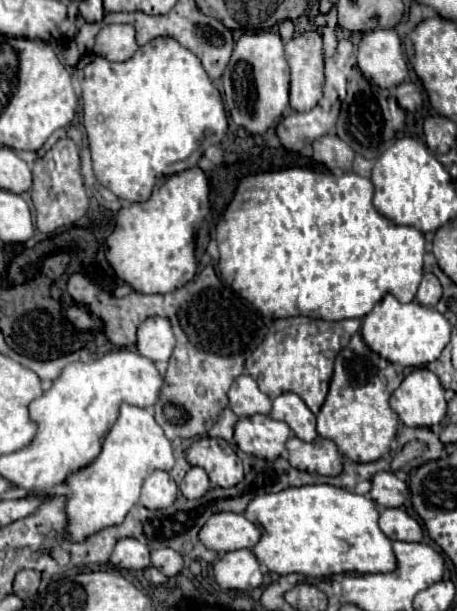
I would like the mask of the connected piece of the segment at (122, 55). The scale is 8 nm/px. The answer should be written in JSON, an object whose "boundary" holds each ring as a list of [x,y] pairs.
{"boundary":[[[109,24],[97,34],[93,52],[107,60],[123,62],[129,60],[137,48],[135,28],[131,24]]]}

